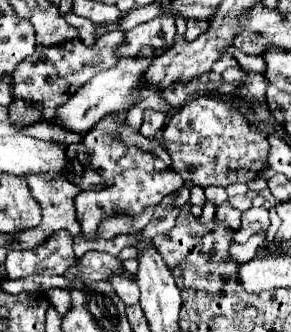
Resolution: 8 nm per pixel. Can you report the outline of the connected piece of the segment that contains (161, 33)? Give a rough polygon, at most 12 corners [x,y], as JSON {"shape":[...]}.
{"shape":[[159,16],[125,32],[117,60],[173,44],[175,20]]}

